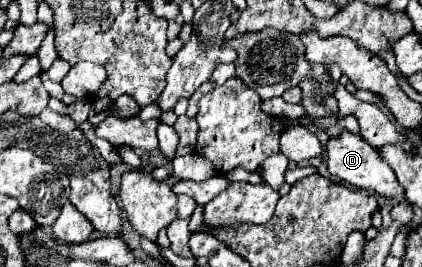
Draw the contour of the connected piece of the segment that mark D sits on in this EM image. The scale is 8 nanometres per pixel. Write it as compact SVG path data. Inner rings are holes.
M343 131L339 137L331 137L329 143L325 145L325 149L327 149L327 167L329 167L329 173L333 177L337 177L339 181L349 183L349 185L359 187L359 189L365 189L365 191L371 191L371 193L375 193L379 197L385 197L393 205L405 201L403 187L395 181L393 169L381 159L379 151L371 149L359 135Z

